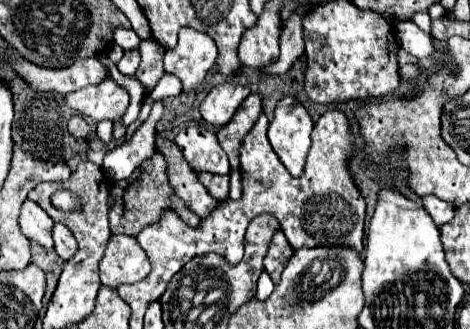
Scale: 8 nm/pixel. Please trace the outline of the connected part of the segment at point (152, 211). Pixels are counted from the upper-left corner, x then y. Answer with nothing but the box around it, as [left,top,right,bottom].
[109,152,201,236]

